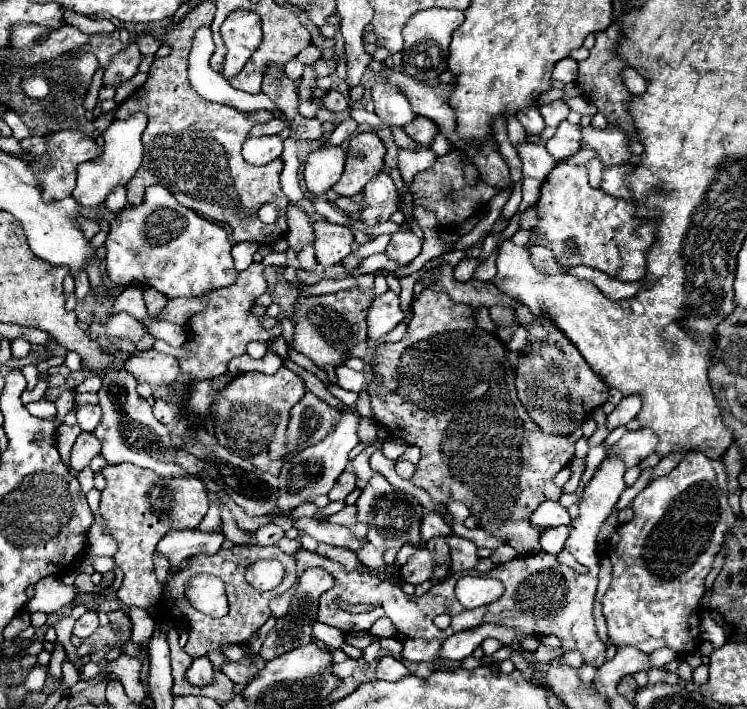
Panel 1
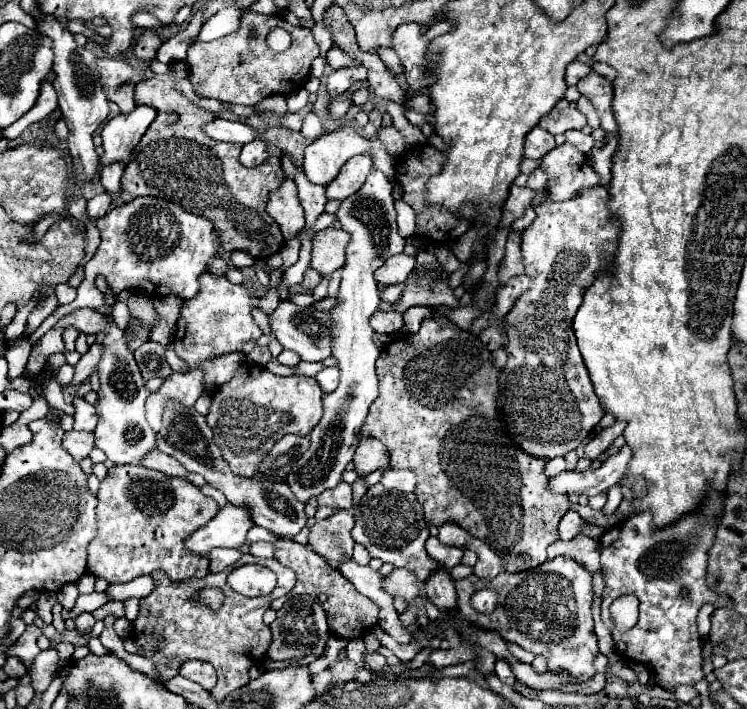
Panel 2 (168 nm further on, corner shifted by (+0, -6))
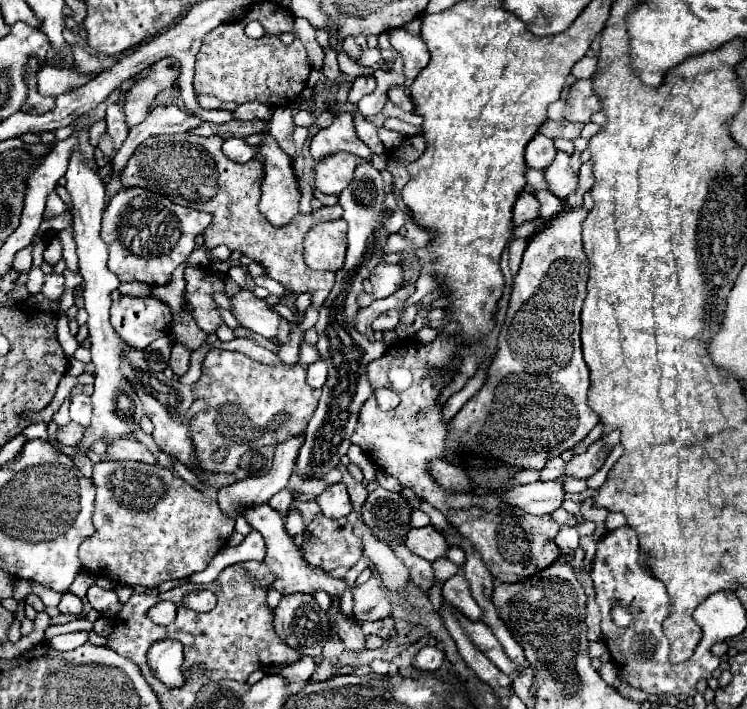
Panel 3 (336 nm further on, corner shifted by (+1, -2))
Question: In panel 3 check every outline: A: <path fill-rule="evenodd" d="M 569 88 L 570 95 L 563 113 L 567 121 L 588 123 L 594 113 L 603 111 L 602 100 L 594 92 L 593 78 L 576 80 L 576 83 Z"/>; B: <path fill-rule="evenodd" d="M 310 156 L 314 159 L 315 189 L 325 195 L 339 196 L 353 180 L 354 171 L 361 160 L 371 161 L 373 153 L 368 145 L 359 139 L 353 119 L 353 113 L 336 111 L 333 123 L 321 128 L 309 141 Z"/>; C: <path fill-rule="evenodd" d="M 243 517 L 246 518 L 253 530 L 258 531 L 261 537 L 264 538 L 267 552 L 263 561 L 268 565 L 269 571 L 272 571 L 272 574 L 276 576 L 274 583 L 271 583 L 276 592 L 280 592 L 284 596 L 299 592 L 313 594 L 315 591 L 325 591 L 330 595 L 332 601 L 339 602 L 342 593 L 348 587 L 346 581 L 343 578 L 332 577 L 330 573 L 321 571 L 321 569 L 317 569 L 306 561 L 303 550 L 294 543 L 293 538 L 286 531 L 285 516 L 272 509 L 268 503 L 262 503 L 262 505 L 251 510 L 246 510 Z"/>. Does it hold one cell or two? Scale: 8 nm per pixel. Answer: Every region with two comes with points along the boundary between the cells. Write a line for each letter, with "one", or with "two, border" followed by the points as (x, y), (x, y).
A: one
B: two, border (361, 159), (354, 153), (337, 151), (334, 154), (321, 158), (315, 163)
C: one

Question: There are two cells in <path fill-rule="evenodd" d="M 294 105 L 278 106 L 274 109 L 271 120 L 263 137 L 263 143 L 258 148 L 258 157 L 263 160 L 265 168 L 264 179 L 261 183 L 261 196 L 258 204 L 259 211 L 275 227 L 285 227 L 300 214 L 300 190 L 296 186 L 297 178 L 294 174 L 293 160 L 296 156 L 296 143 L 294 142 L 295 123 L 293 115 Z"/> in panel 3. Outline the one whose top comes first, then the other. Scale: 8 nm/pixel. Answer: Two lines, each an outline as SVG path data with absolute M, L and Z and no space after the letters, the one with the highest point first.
M291 104L278 106L278 108L274 109L272 118L268 122L267 129L265 129L265 134L272 136L280 149L293 160L297 157L296 143L294 142L294 137L292 137L296 127L293 121L295 110L296 107Z
M264 134L263 143L258 148L258 157L263 160L265 168L264 179L261 183L261 196L258 204L259 211L275 227L285 227L300 214L300 190L296 186L297 178L294 174L293 159L284 153L272 136Z

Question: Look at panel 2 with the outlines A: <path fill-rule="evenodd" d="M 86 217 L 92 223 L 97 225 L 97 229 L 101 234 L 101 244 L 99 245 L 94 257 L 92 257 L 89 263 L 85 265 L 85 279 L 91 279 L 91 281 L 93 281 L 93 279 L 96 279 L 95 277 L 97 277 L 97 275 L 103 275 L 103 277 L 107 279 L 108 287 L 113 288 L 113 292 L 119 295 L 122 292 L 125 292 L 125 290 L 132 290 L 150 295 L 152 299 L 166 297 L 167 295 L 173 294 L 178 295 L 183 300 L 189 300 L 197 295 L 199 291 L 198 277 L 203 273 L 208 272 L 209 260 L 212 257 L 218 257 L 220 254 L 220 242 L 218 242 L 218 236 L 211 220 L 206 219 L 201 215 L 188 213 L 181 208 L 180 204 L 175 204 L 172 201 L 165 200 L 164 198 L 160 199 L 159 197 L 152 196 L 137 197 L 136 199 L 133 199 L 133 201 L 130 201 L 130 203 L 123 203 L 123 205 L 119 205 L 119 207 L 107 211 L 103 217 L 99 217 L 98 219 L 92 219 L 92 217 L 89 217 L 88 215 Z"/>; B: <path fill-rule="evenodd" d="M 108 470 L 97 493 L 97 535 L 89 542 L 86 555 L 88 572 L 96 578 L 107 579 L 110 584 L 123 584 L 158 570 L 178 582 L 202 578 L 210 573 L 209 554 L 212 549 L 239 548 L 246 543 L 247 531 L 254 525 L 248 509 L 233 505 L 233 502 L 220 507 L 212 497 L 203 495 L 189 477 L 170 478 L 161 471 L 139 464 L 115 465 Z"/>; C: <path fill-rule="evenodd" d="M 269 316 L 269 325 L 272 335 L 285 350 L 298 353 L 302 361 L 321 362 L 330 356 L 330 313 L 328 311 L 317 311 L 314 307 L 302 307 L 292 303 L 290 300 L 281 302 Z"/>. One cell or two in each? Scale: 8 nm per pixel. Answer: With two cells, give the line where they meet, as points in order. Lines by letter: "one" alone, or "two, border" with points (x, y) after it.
A: one
B: two, border (220, 507), (208, 522), (193, 532), (184, 543), (190, 550), (208, 554)
C: one

